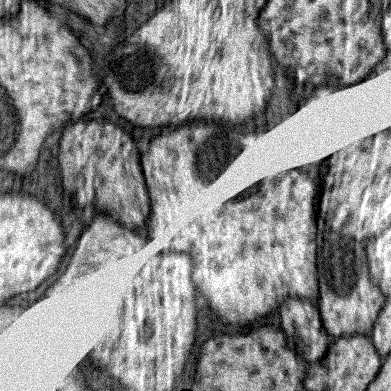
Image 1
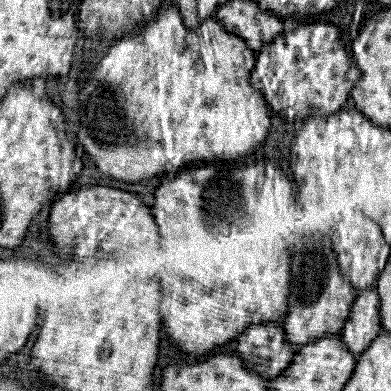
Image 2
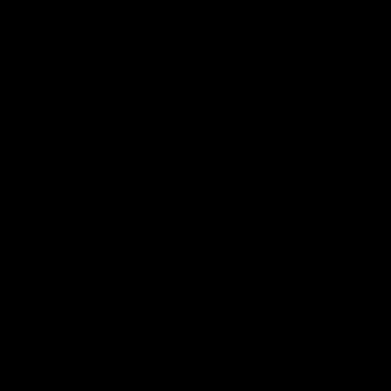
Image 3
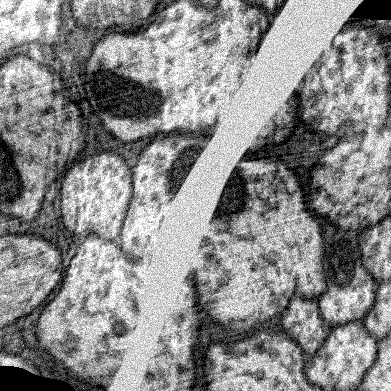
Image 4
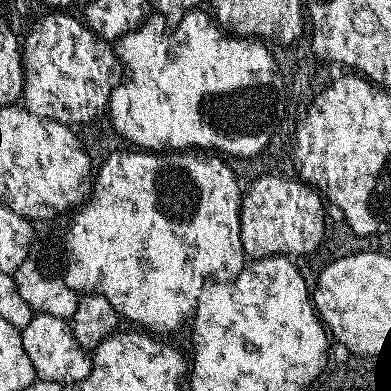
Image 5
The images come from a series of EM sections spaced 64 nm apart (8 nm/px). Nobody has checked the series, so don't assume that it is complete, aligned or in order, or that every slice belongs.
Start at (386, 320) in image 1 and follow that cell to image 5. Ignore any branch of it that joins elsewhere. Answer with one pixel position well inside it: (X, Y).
(7, 304)

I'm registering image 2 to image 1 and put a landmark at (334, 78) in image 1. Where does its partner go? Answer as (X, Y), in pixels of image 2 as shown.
(316, 108)

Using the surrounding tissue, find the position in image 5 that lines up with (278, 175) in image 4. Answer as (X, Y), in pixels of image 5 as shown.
(118, 167)

